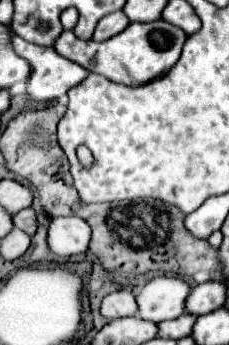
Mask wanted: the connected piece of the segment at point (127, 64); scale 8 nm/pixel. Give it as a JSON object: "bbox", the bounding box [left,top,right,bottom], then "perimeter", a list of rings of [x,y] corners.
{"bbox":[55,20,187,86],"perimeter":[[[163,20],[155,22],[135,22],[129,24],[121,34],[105,40],[105,42],[93,42],[93,40],[79,40],[73,30],[65,30],[55,40],[55,50],[61,56],[67,56],[67,60],[77,62],[79,66],[87,68],[87,72],[95,72],[105,76],[107,80],[123,86],[141,86],[149,80],[167,74],[167,70],[179,60],[181,46],[185,42],[187,34]]]}

